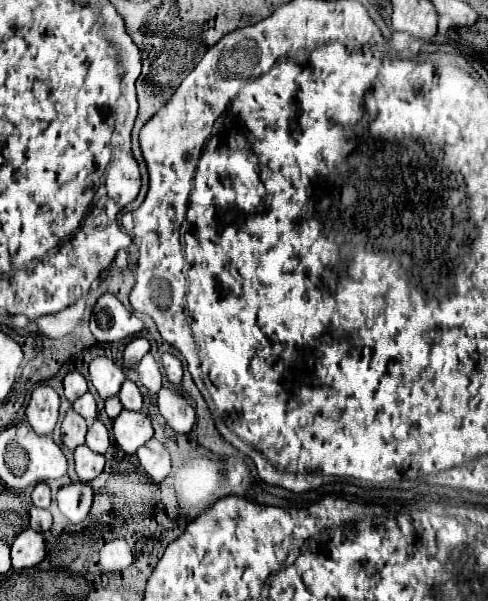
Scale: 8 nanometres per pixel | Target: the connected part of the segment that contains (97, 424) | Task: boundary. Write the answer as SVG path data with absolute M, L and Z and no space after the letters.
M96 418L90 424L88 434L86 434L86 444L90 450L94 450L98 454L106 454L106 450L110 446L110 434L108 434L108 430L100 418Z

